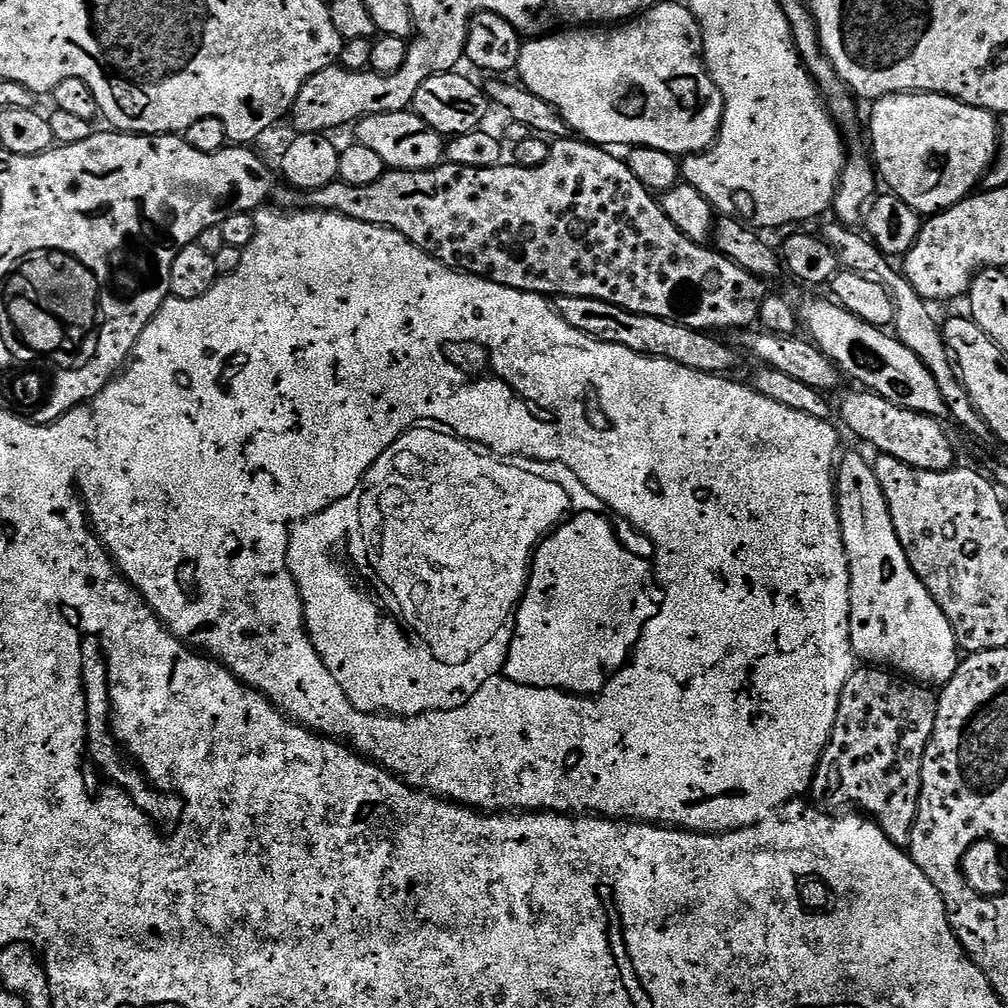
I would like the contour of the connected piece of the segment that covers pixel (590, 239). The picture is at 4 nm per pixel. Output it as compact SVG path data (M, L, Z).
M560 138L552 144L550 158L542 162L542 166L523 168L514 162L501 162L493 168L475 168L474 166L458 166L442 162L437 168L427 168L417 172L397 172L386 170L378 182L370 182L370 186L350 186L339 182L330 186L322 186L316 192L307 193L307 207L318 212L337 212L346 218L354 218L367 224L382 224L400 232L410 243L418 246L428 256L442 262L448 268L468 273L469 276L480 276L483 280L494 282L498 286L517 288L523 292L536 292L540 296L555 298L557 296L585 296L598 298L611 304L622 306L631 312L657 316L663 320L672 320L675 324L684 324L687 328L701 330L731 330L733 328L751 329L760 319L760 311L764 301L769 299L769 285L759 276L751 276L745 268L730 262L715 247L695 244L670 218L660 209L659 199L634 178L627 163L616 156L611 156L607 147L589 144L579 138Z

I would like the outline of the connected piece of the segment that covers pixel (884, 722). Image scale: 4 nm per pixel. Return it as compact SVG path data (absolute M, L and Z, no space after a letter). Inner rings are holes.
M883 666L860 667L844 683L832 738L820 757L810 796L820 802L824 788L832 787L829 809L859 810L876 821L890 842L907 849L920 805L922 758L934 734L938 696L931 687Z

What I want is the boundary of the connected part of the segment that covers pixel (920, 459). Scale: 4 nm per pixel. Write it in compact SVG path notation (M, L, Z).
M855 391L838 404L838 416L844 419L845 426L858 439L865 440L872 448L877 448L877 453L898 458L898 462L906 462L906 466L931 472L947 472L957 463L956 448L937 417L894 406L894 402L886 402L886 398L876 395L875 392Z

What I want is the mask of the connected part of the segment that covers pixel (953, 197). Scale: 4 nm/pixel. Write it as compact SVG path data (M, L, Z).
M899 92L898 94L890 94L875 101L871 105L871 108L872 117L868 120L868 132L872 135L873 157L871 156L871 159L874 161L874 167L879 179L883 183L884 180L888 183L887 191L891 195L902 198L902 202L906 202L906 206L910 206L916 212L920 213L921 217L935 216L937 212L944 212L950 206L954 206L968 196L973 195L977 191L978 185L988 175L988 170L992 167L996 159L996 153L998 151L998 120L993 113L988 112L985 108L975 108L969 104L963 104L961 100L955 100L949 96L934 94L933 92Z

